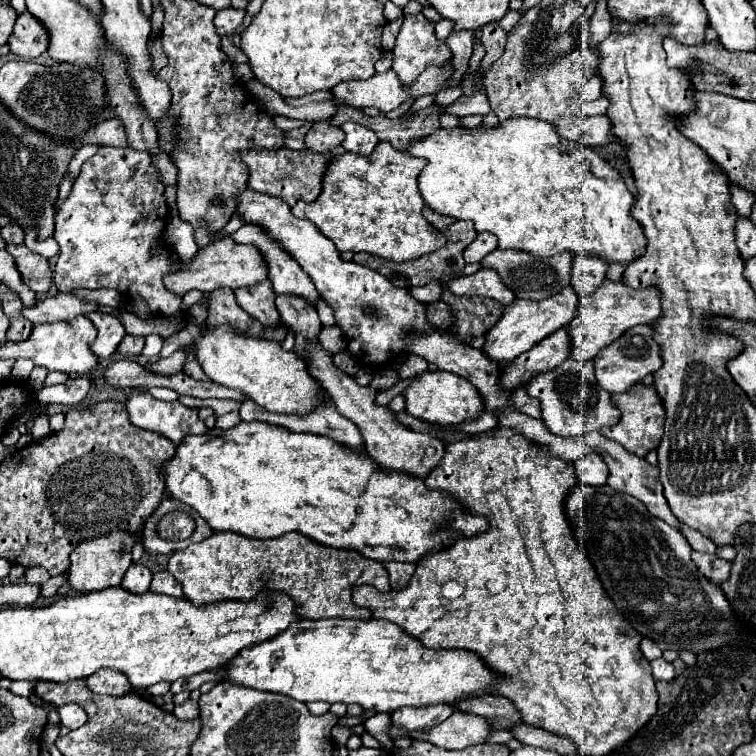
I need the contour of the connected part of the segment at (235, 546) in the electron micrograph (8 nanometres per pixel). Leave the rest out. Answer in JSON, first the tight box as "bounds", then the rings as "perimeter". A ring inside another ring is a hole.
{"bounds":[167,532,389,618],"perimeter":[[[213,532],[199,544],[171,554],[167,570],[183,586],[185,598],[193,604],[219,600],[251,600],[263,588],[289,594],[303,618],[367,618],[369,610],[351,602],[351,586],[367,584],[389,592],[389,576],[381,562],[361,556],[355,550],[323,546],[301,532],[289,532],[271,540],[243,538],[241,534]]]}

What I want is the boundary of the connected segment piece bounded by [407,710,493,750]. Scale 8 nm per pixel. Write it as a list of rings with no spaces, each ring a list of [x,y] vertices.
[[[455,710],[449,720],[441,722],[437,728],[431,728],[429,732],[411,732],[407,736],[429,740],[431,744],[445,748],[445,750],[463,750],[473,744],[485,744],[491,736],[493,728],[489,720],[483,720],[481,716],[467,714],[461,710]]]

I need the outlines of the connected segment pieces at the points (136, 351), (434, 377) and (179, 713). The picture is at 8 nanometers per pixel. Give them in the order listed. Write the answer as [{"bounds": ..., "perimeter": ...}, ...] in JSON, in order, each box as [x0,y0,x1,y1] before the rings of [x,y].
[{"bounds":[117,334,145,360],"perimeter":[[[127,334],[121,340],[121,344],[117,348],[117,354],[121,358],[133,358],[133,360],[137,360],[141,356],[141,352],[143,352],[143,342],[145,342],[143,336],[131,336],[131,334]]]},{"bounds":[403,370,485,426],"perimeter":[[[445,370],[419,374],[403,396],[407,400],[407,414],[439,426],[453,426],[453,424],[463,424],[467,420],[475,420],[485,410],[485,404],[477,388],[473,388],[473,384],[469,384],[469,380],[465,380],[463,376]]]},{"bounds":[173,699,199,720],"perimeter":[[[189,699],[182,705],[175,706],[173,713],[181,720],[191,720],[199,716],[199,706],[196,701]]]}]

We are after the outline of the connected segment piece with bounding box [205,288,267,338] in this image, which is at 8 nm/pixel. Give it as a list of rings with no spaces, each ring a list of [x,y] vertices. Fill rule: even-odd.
[[[219,288],[211,292],[209,298],[209,316],[205,320],[205,324],[209,328],[221,326],[221,324],[233,324],[239,332],[247,334],[247,336],[257,336],[257,338],[267,338],[267,328],[263,324],[259,324],[257,320],[253,320],[251,316],[247,316],[243,312],[243,308],[239,308],[239,304],[235,302],[235,294],[231,288]]]

